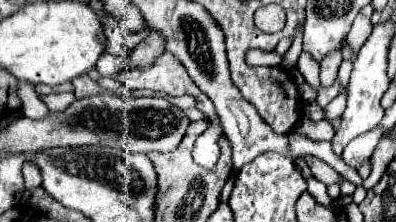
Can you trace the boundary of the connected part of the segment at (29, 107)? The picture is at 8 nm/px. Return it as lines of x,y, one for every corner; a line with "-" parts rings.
20,81
20,99
22,99
22,113
30,119
46,119
48,117
48,107
46,103
40,101
40,97
34,91
32,83

